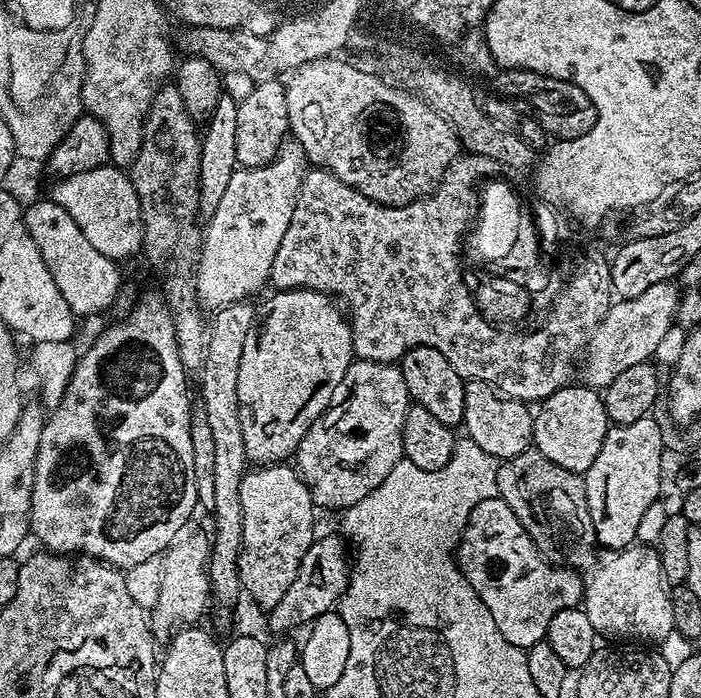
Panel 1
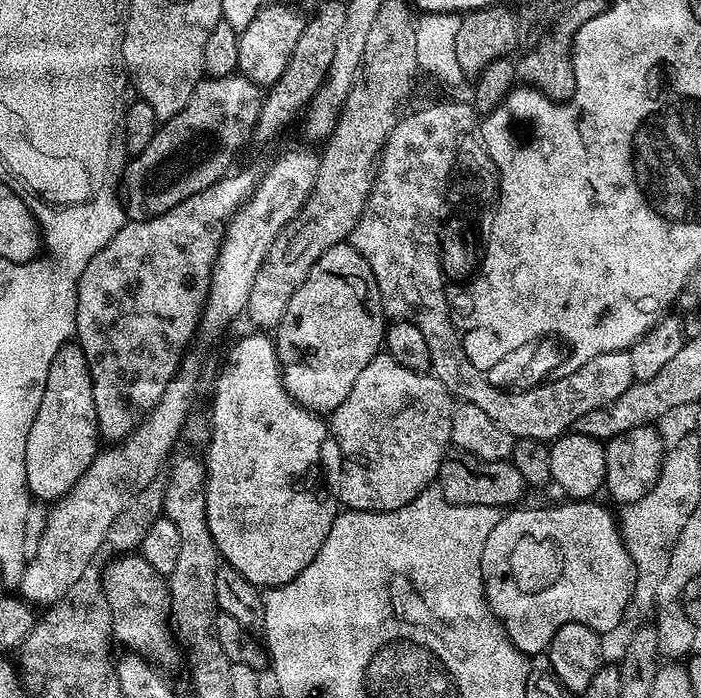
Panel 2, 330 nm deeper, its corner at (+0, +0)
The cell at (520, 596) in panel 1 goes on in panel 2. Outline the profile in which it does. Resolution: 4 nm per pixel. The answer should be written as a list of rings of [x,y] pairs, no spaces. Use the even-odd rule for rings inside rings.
[[[592,498],[586,500],[569,499],[564,502],[568,504],[556,504],[553,508],[513,507],[501,515],[498,526],[494,526],[494,530],[490,530],[490,538],[486,538],[486,542],[481,547],[480,567],[484,575],[484,593],[488,599],[490,610],[500,619],[500,623],[503,624],[512,645],[529,658],[535,658],[547,653],[554,634],[558,634],[558,630],[562,626],[581,624],[587,628],[595,628],[597,632],[603,634],[612,632],[614,626],[621,624],[629,615],[632,606],[632,595],[636,586],[636,567],[624,545],[624,537],[621,535],[617,517],[615,515],[611,516],[602,505],[595,504],[596,502]]]

